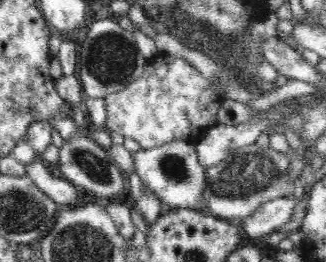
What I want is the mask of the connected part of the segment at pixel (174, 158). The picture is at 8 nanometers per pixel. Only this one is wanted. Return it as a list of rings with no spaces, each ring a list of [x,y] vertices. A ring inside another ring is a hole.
[[[177,140],[152,149],[133,153],[135,171],[159,199],[172,208],[205,211],[206,167],[199,162],[195,145]]]

